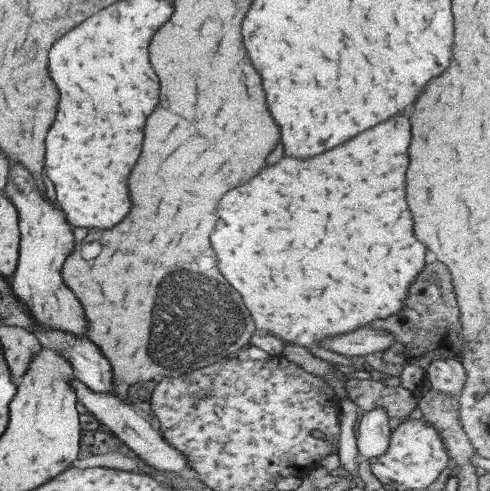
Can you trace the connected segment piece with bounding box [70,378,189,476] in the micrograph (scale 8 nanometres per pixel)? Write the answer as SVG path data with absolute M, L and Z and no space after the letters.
M70 380L70 386L75 392L76 402L81 402L85 406L85 410L89 410L96 420L105 426L112 434L118 438L125 446L128 446L149 466L157 468L157 470L167 470L179 474L189 472L188 464L184 456L160 435L159 429L151 427L151 424L138 416L133 407L126 401L122 401L117 395L101 394L101 392L91 392L85 384L81 384L79 380Z

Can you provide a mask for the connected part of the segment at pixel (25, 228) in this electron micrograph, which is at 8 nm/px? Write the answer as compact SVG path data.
M14 164L8 172L3 191L16 208L20 232L17 264L10 282L11 292L28 310L26 315L32 320L31 326L34 326L34 329L65 330L75 336L81 336L85 334L83 310L75 300L73 292L67 290L67 285L63 284L59 274L63 260L77 246L71 234L72 226L69 228L57 204L53 206L49 198L39 194L33 178L23 166Z

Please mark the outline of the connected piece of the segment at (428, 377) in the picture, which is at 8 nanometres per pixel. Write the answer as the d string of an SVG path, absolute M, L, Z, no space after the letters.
M439 357L424 370L424 387L458 396L466 377L465 369L457 357Z

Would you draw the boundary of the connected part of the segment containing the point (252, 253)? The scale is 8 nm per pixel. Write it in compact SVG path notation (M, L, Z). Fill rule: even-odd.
M403 114L393 116L391 120L375 124L367 132L359 132L359 136L339 144L339 148L331 148L321 152L315 158L279 158L275 164L263 166L251 180L243 182L237 188L227 190L219 200L217 222L211 232L211 248L217 256L217 268L221 276L239 292L242 304L251 314L254 328L264 330L282 342L296 345L318 346L329 336L343 335L357 329L367 327L372 320L387 318L390 314L400 311L407 298L407 286L413 276L423 268L425 248L419 244L411 230L411 216L405 204L405 168L407 168L407 146L409 146L409 122Z

